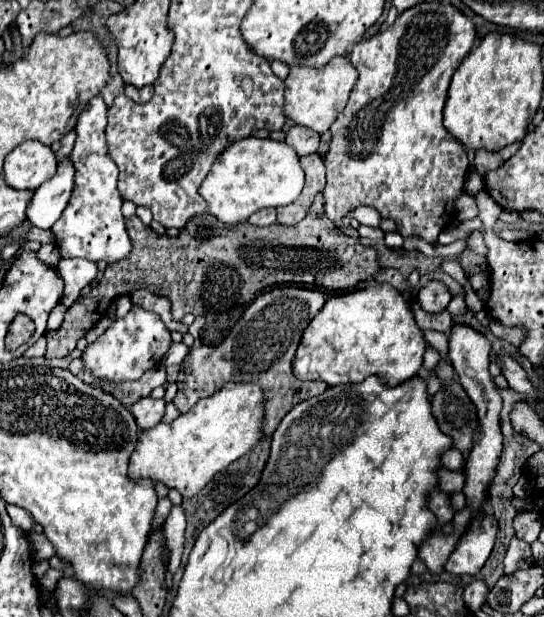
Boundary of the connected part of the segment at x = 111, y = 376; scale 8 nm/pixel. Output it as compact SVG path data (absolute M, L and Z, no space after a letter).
M133 304L123 318L115 320L93 344L87 344L81 358L85 368L91 370L93 376L107 378L111 382L127 382L127 380L139 380L147 370L159 366L169 346L171 346L171 332L163 324L161 316L145 310L143 306Z

